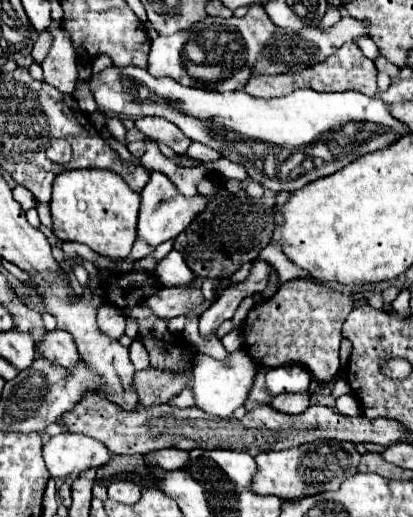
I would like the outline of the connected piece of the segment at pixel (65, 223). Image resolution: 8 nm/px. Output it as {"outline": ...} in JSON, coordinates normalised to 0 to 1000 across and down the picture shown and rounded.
{"outline":[[[160,327],[131,346],[121,416],[136,462],[213,474],[237,493],[310,497],[334,443],[339,377],[291,338],[257,327]]]}

